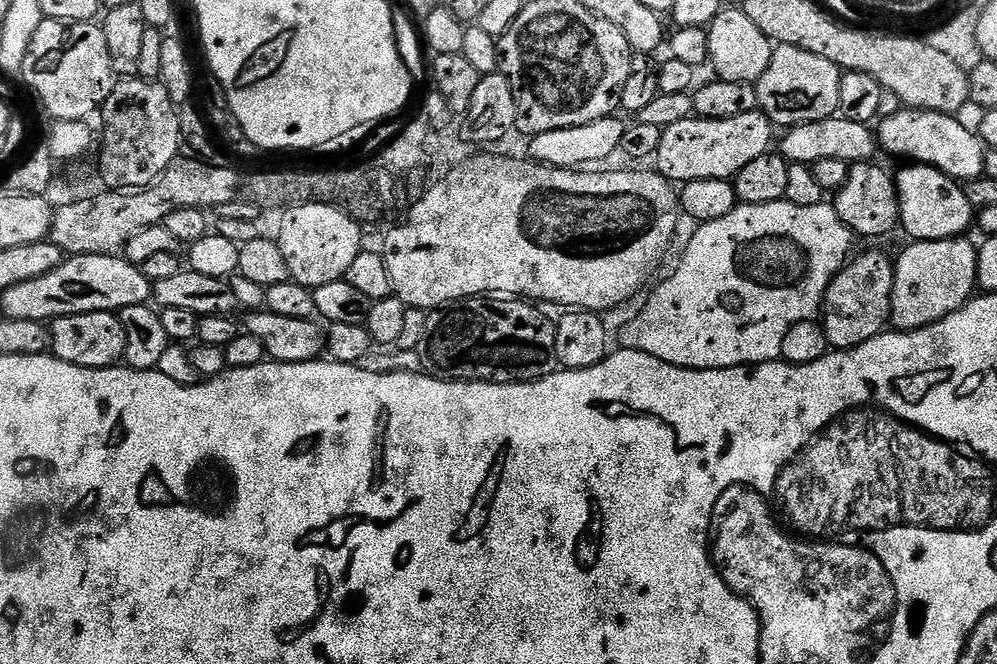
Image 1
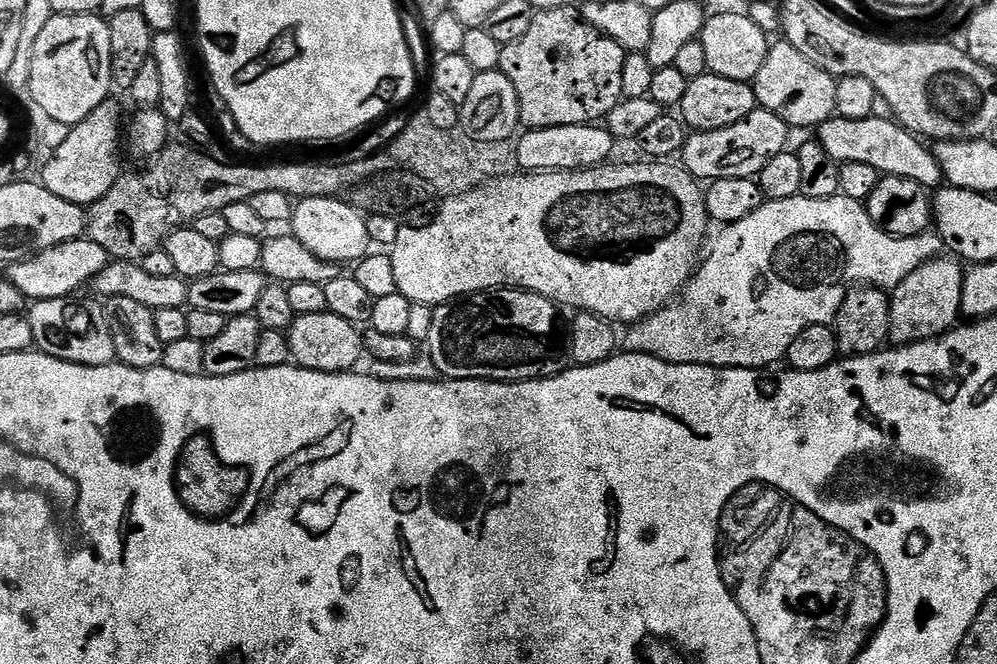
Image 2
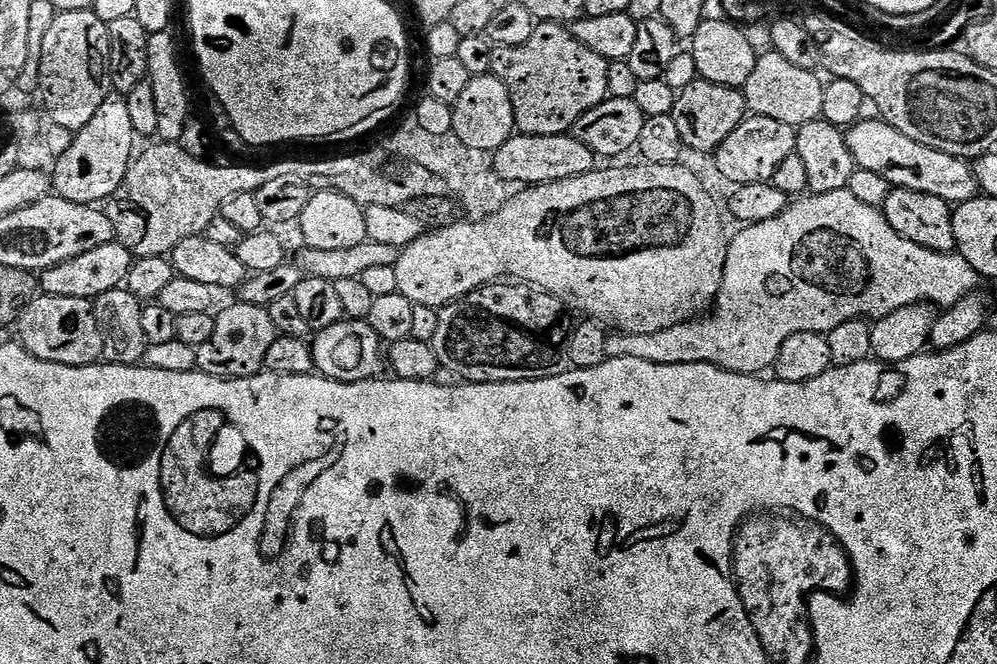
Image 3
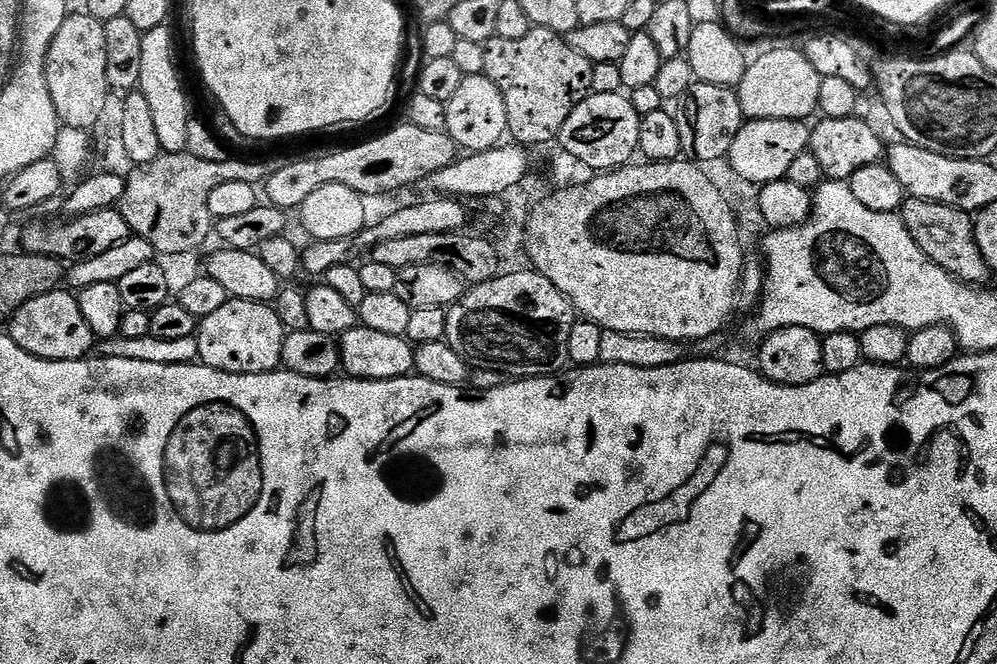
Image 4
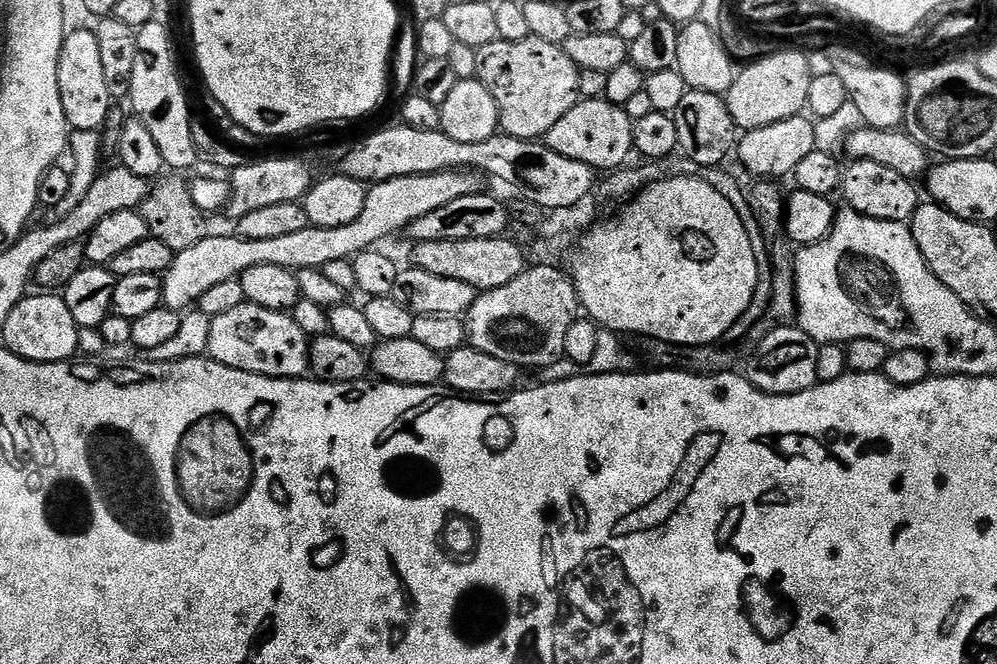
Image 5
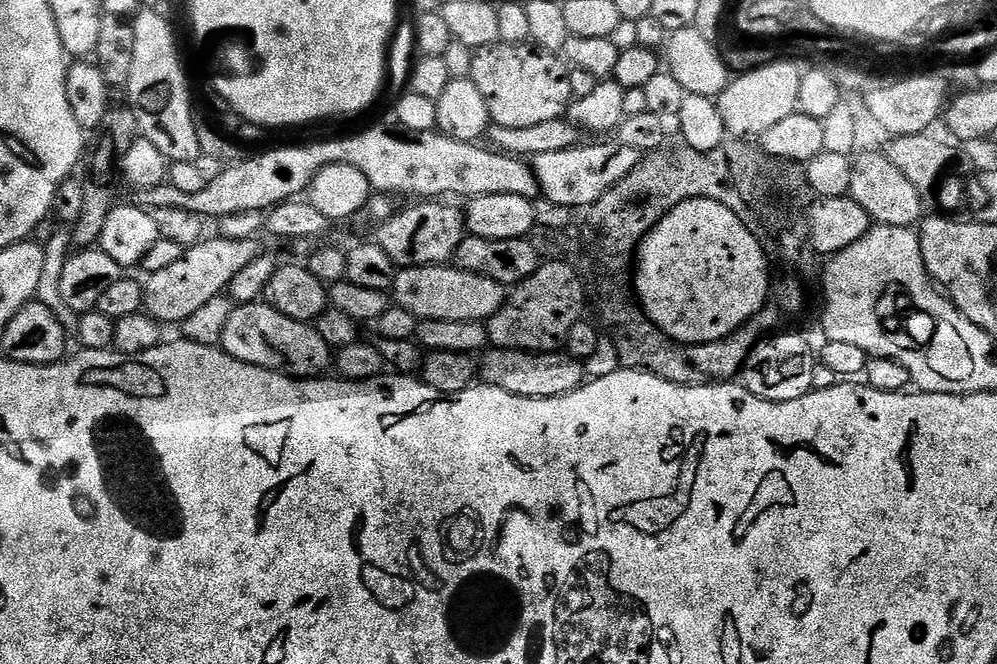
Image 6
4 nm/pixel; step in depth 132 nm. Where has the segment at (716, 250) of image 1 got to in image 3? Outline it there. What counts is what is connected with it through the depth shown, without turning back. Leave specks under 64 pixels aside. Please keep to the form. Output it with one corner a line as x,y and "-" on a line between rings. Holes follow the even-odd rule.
847,188
834,190
830,194
818,194
813,196
805,194
795,202
789,203
788,209
778,218
770,218
770,222
758,222
749,224
739,229
741,232
731,237
728,242
726,254
726,268
722,274
720,292
716,296
716,303
710,311
695,319
687,320
684,324
670,326
670,330
658,330
658,334
612,334
606,342
606,354
609,358
642,358
642,362
658,362
662,366
682,366
683,364
713,364
715,368
724,368
728,372
737,372
743,376
760,376
775,365
778,358
778,350
782,350
782,342
794,334
803,332
833,332
842,322
850,322
861,318
879,318
894,314
894,310
902,310
902,306
910,304
931,304
940,310
954,307
966,294
977,291
978,277
975,270
962,258
960,253
935,252
926,250
926,246
918,246
918,242
910,242
910,238
902,238
890,222
886,222
883,211
874,206
865,206
850,194

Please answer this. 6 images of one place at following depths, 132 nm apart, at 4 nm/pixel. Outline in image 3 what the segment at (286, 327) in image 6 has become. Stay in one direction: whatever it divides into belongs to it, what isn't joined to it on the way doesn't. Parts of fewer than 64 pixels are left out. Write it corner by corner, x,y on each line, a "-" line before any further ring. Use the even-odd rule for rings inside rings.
237,302
221,312
217,311
215,317
214,335
196,349
195,367
211,376
224,376
228,380
250,378
265,371
266,353
278,335
274,322
270,322
268,309

